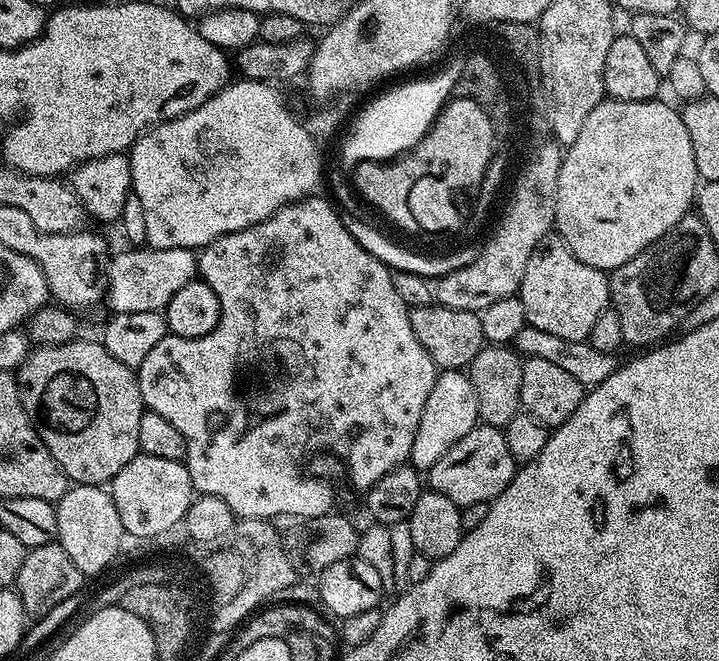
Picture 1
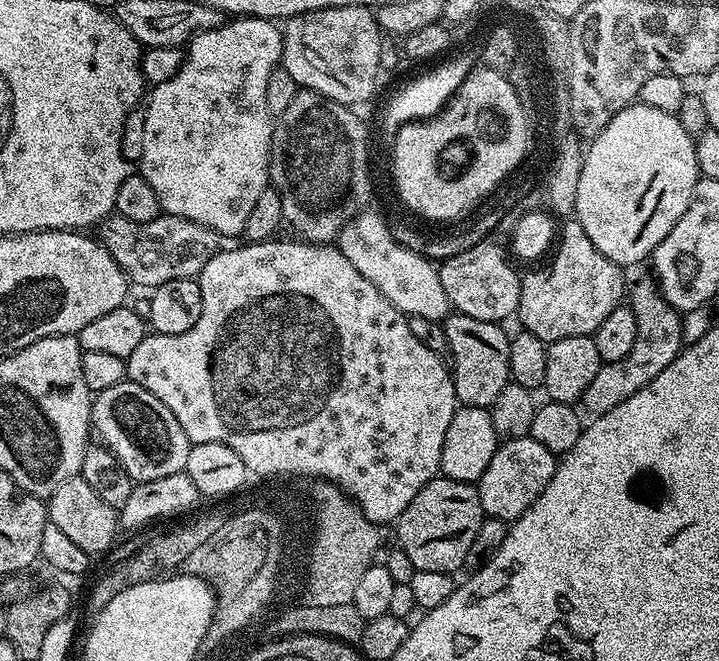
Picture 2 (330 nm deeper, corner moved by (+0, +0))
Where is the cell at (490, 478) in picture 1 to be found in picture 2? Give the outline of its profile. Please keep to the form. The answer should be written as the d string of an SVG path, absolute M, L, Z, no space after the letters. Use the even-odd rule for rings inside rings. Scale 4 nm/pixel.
M523 436L513 440L504 440L497 447L494 458L490 458L490 466L482 470L482 478L475 481L478 498L482 502L485 517L493 520L514 521L546 490L550 478L554 478L554 470L558 457L542 442L534 442L532 436Z

